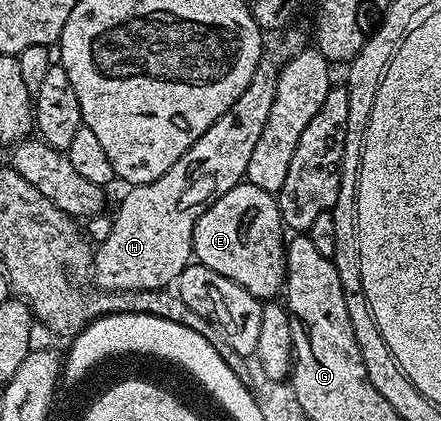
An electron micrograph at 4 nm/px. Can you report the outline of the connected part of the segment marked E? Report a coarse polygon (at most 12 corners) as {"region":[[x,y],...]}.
{"region":[[236,184],[193,254],[262,302],[285,287],[274,193]]}

